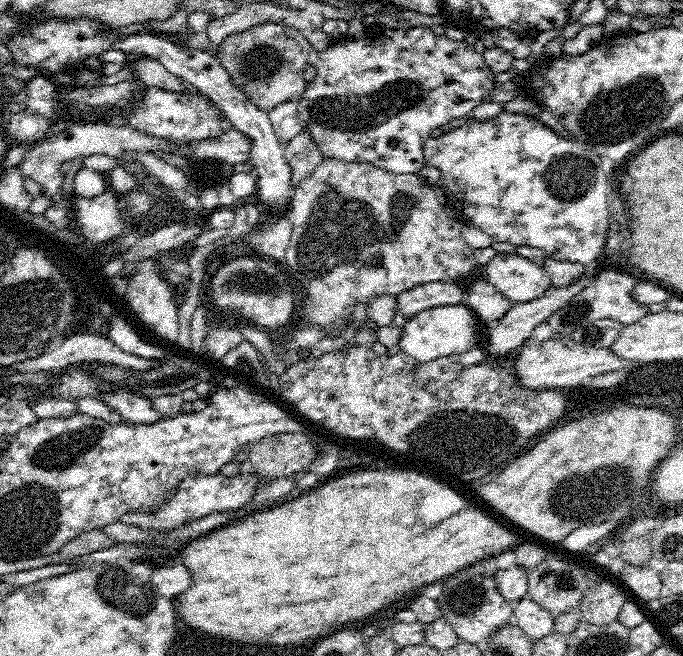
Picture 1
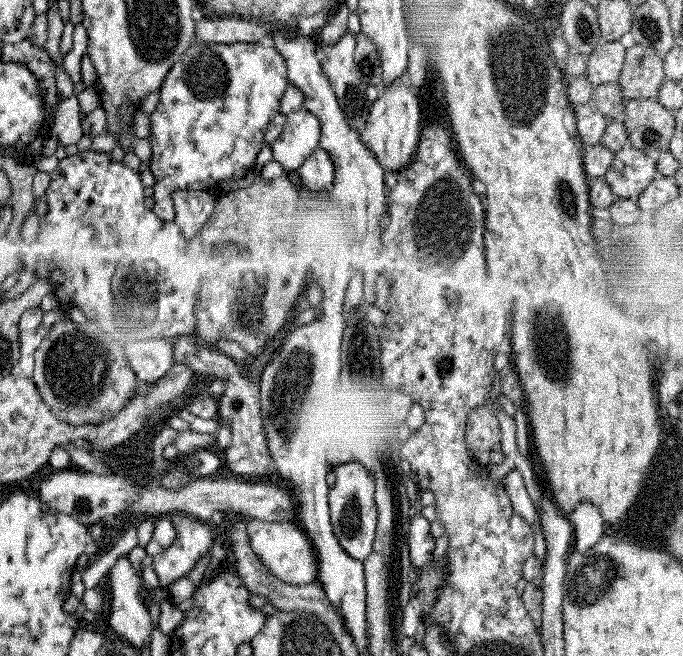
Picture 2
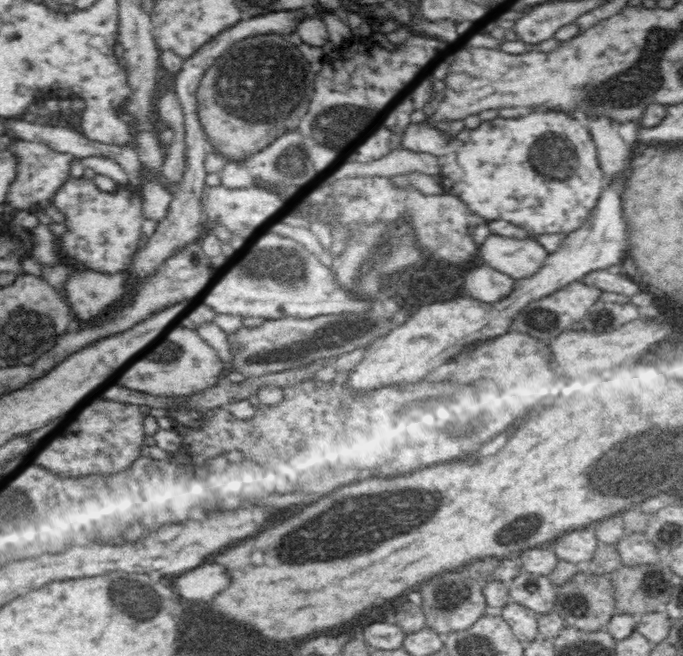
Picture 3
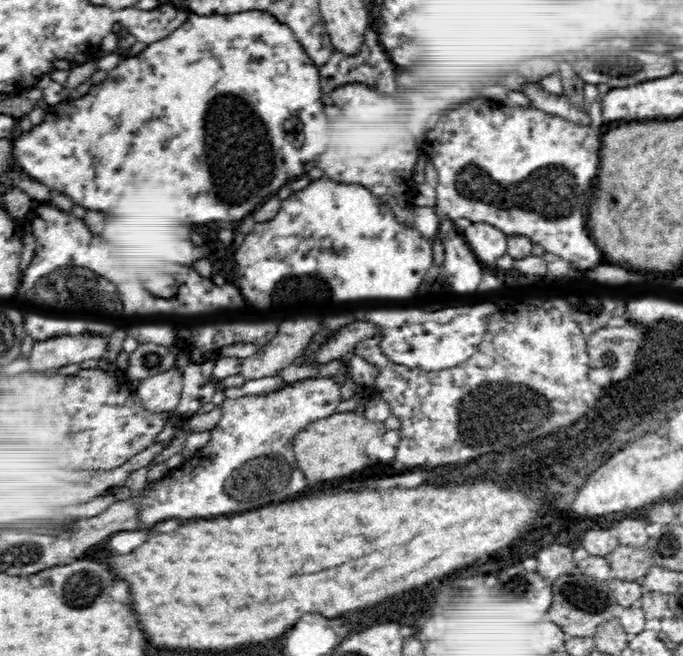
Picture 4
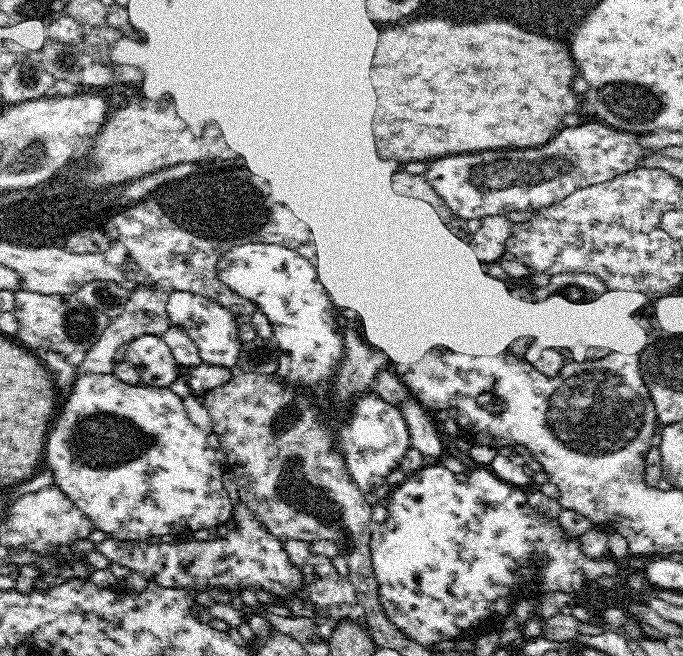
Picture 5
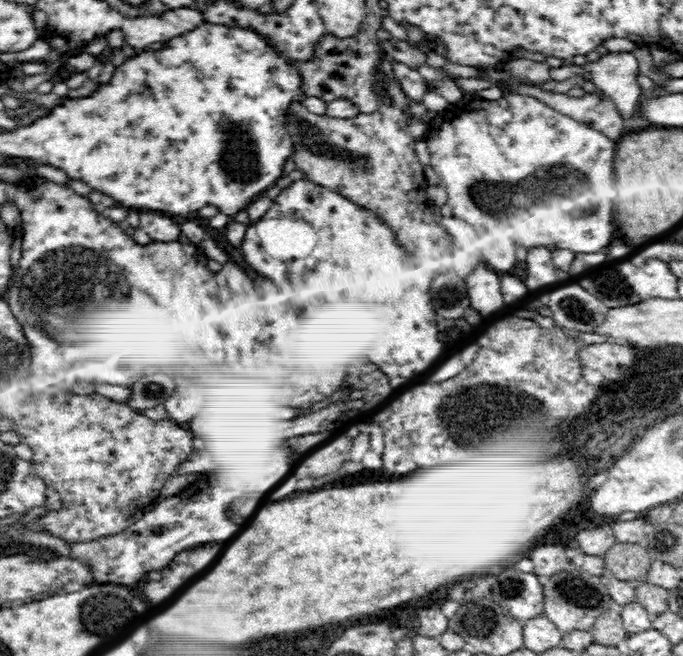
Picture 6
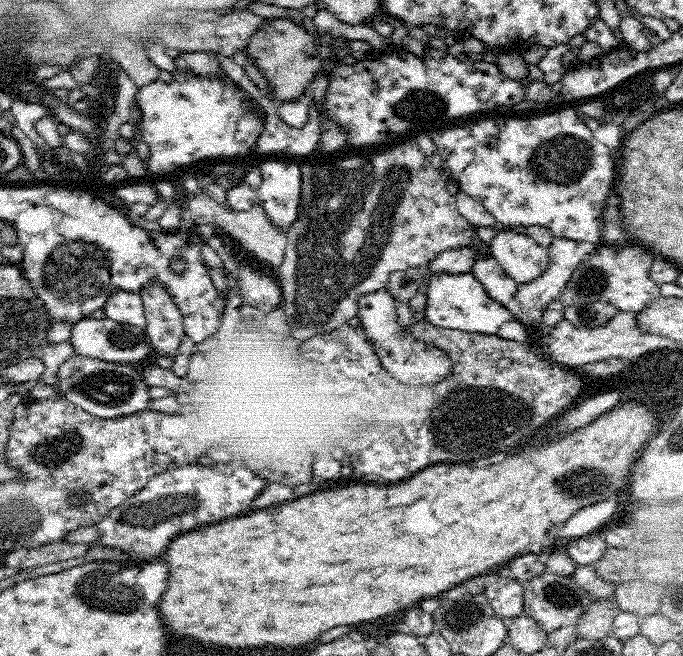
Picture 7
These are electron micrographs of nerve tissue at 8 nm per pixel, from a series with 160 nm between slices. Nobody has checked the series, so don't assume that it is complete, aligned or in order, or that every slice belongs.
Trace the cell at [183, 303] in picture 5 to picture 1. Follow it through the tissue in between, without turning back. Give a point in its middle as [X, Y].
[434, 334]

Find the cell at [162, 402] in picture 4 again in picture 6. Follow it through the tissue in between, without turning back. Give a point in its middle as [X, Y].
[189, 400]

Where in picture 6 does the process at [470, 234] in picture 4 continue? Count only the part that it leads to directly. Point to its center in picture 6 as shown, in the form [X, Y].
[498, 251]

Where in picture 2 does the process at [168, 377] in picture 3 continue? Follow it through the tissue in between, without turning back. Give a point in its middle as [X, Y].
[352, 500]

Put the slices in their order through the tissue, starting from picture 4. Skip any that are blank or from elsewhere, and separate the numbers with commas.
4, 6, 5, 7, 1, 2, 3

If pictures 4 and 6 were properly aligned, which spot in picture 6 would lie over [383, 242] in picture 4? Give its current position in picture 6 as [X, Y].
[387, 244]

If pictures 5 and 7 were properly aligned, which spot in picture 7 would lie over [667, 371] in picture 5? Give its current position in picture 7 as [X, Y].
[10, 322]

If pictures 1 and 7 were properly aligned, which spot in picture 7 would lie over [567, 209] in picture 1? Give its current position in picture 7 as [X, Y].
[569, 186]

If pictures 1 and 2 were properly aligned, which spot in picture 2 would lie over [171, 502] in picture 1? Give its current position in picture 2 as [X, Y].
[507, 531]

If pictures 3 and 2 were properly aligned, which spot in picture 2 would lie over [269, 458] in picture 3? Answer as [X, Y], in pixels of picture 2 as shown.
[471, 408]

